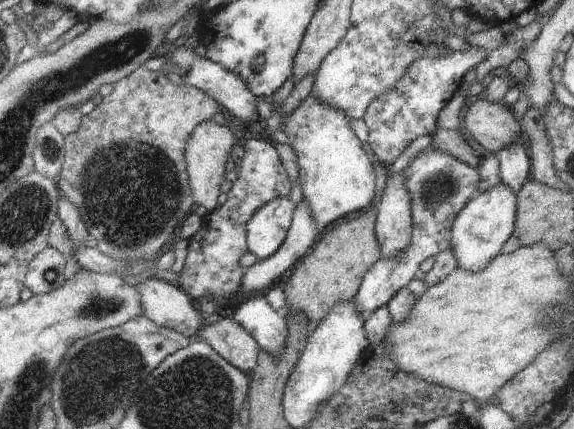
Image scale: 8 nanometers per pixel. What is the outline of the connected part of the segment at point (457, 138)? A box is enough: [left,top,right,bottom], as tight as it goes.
[432,128,482,168]

